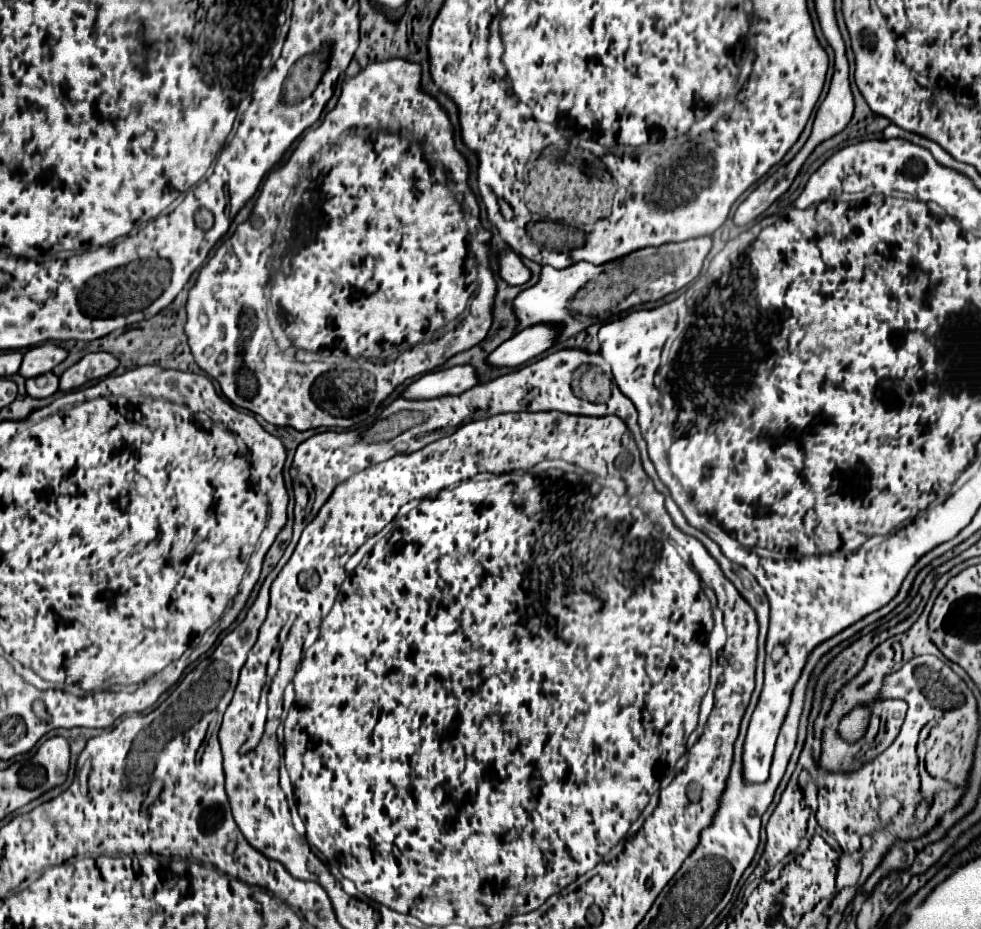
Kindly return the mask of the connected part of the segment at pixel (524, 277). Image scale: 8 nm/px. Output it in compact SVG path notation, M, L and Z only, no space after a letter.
M506 250L500 254L500 276L512 286L522 286L532 278L532 272L514 252Z

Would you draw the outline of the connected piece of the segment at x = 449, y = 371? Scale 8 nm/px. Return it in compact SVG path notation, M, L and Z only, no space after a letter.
M462 364L454 368L442 368L436 372L428 372L414 380L402 398L422 400L422 398L438 398L448 394L462 394L478 384L478 374L472 364Z

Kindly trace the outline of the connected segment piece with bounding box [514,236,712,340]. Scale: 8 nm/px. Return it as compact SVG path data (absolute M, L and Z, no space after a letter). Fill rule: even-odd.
M702 236L664 246L648 246L604 266L592 266L588 262L578 262L566 270L544 266L540 282L514 300L514 312L520 320L518 330L540 322L556 322L562 326L560 340L566 340L598 320L612 318L638 304L656 302L694 282L710 248L712 236ZM590 276L594 276L594 280L590 280Z

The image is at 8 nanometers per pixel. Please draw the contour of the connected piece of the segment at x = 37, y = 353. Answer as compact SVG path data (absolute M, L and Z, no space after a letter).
M54 342L40 344L36 348L30 348L24 354L24 360L22 360L22 366L20 366L20 374L24 378L36 378L40 374L50 372L60 362L64 362L66 356L68 356L68 350L58 346L58 344L54 344Z

